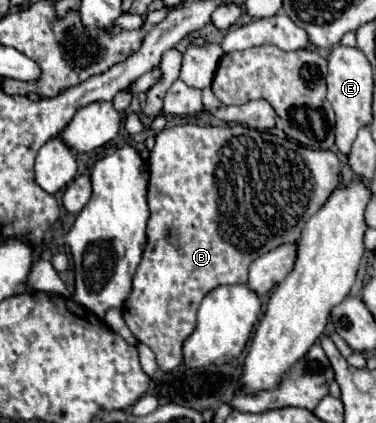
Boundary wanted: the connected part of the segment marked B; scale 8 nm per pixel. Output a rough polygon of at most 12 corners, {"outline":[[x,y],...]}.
{"outline":[[182,124],[122,316],[162,372],[200,300],[294,244],[338,156]]}

